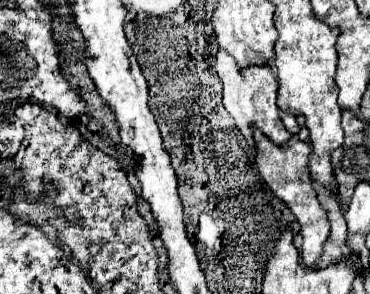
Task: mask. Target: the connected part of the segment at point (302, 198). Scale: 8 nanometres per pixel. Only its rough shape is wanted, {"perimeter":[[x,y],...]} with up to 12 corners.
{"perimeter":[[257,134],[257,168],[295,214],[315,266],[329,220],[311,184],[311,146]]}

